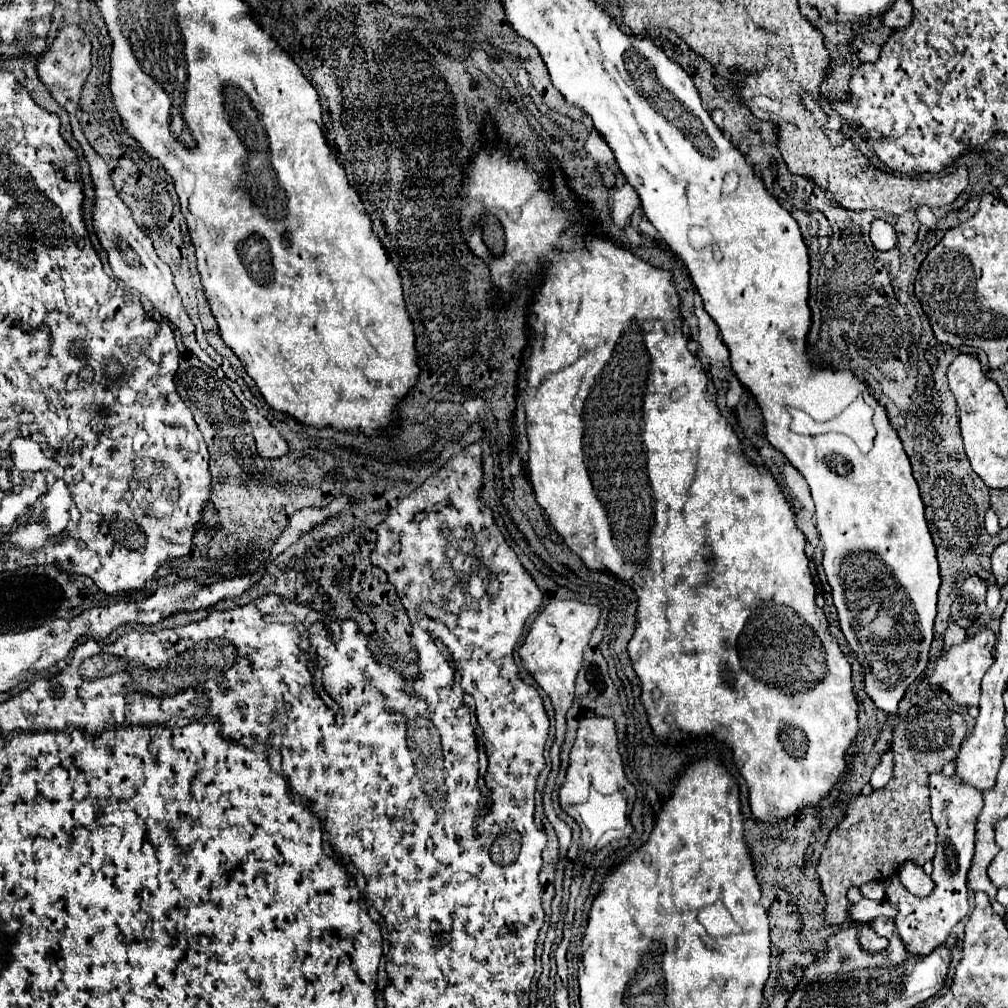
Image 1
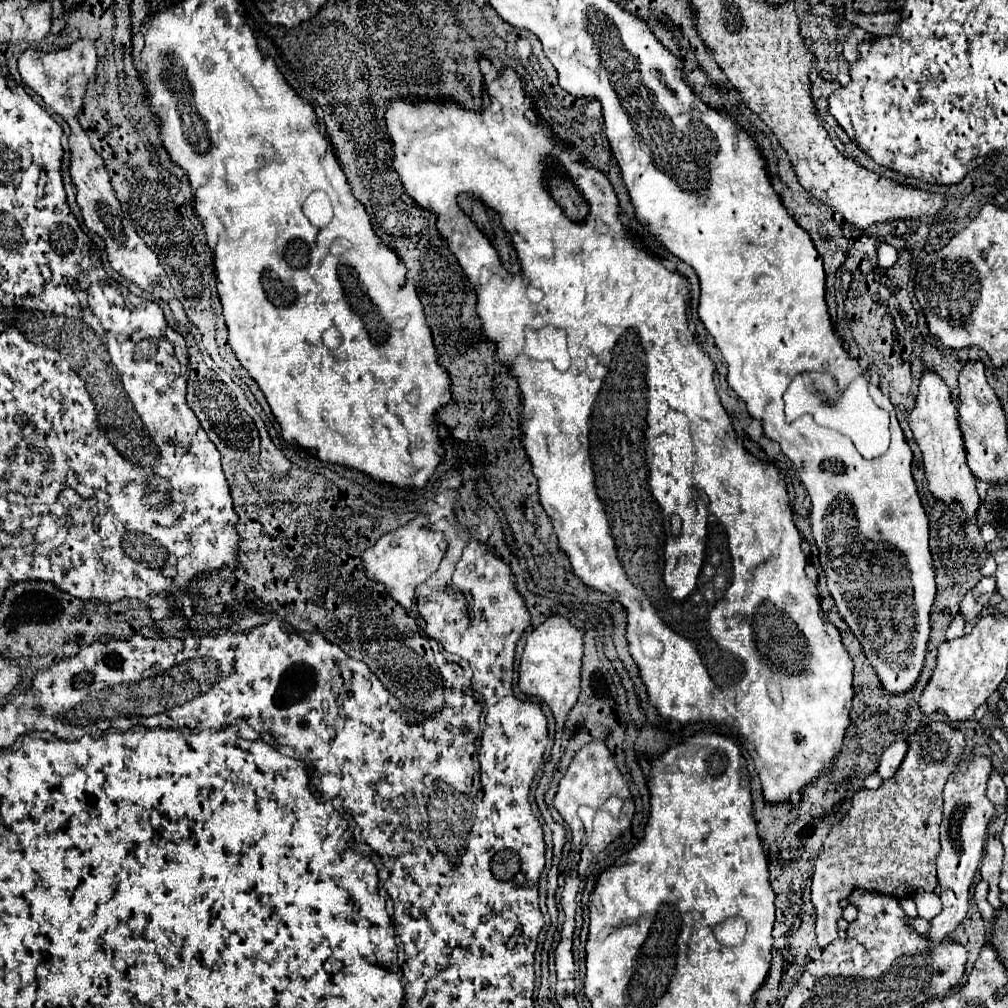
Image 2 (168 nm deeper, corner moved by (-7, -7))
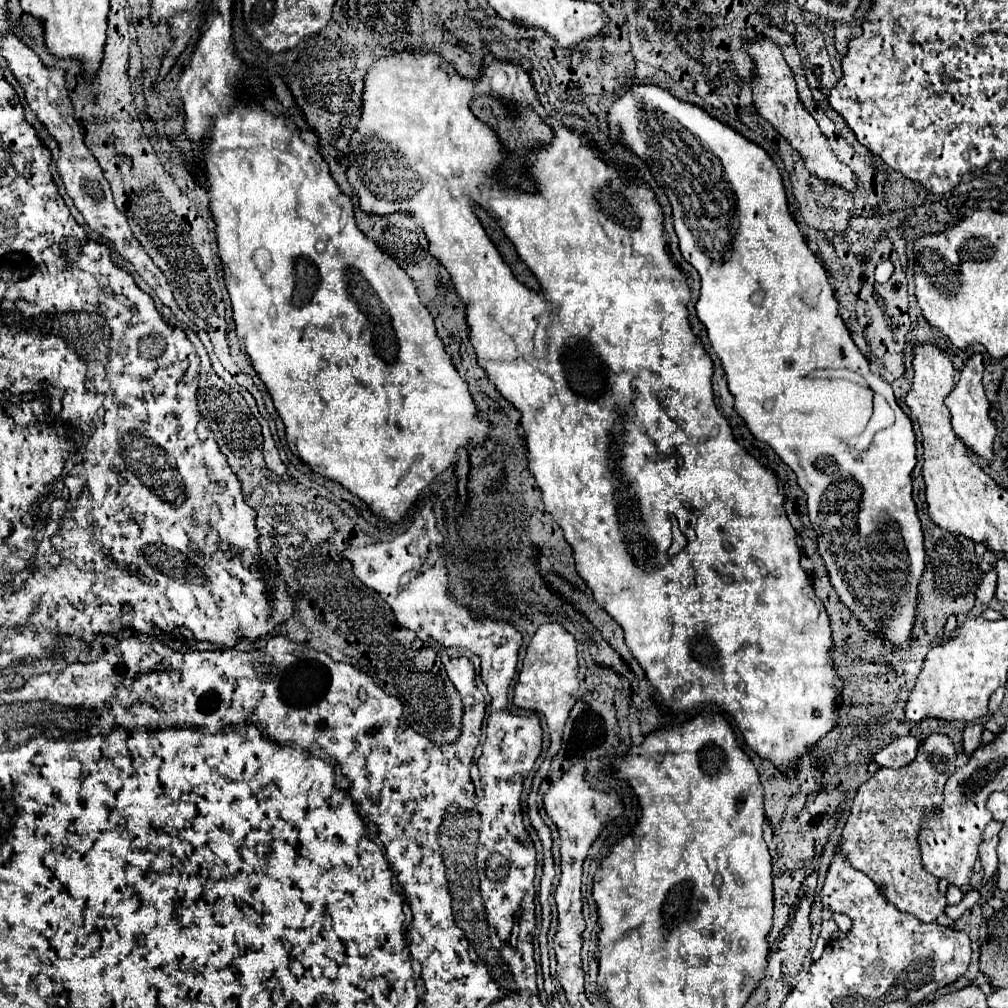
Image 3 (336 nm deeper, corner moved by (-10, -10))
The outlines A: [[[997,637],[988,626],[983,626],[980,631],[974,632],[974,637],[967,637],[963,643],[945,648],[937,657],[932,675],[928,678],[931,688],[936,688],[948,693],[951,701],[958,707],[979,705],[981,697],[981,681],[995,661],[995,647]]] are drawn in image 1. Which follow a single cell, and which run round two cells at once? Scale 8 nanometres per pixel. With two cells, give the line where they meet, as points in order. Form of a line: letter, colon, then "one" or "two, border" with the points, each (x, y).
A: one

